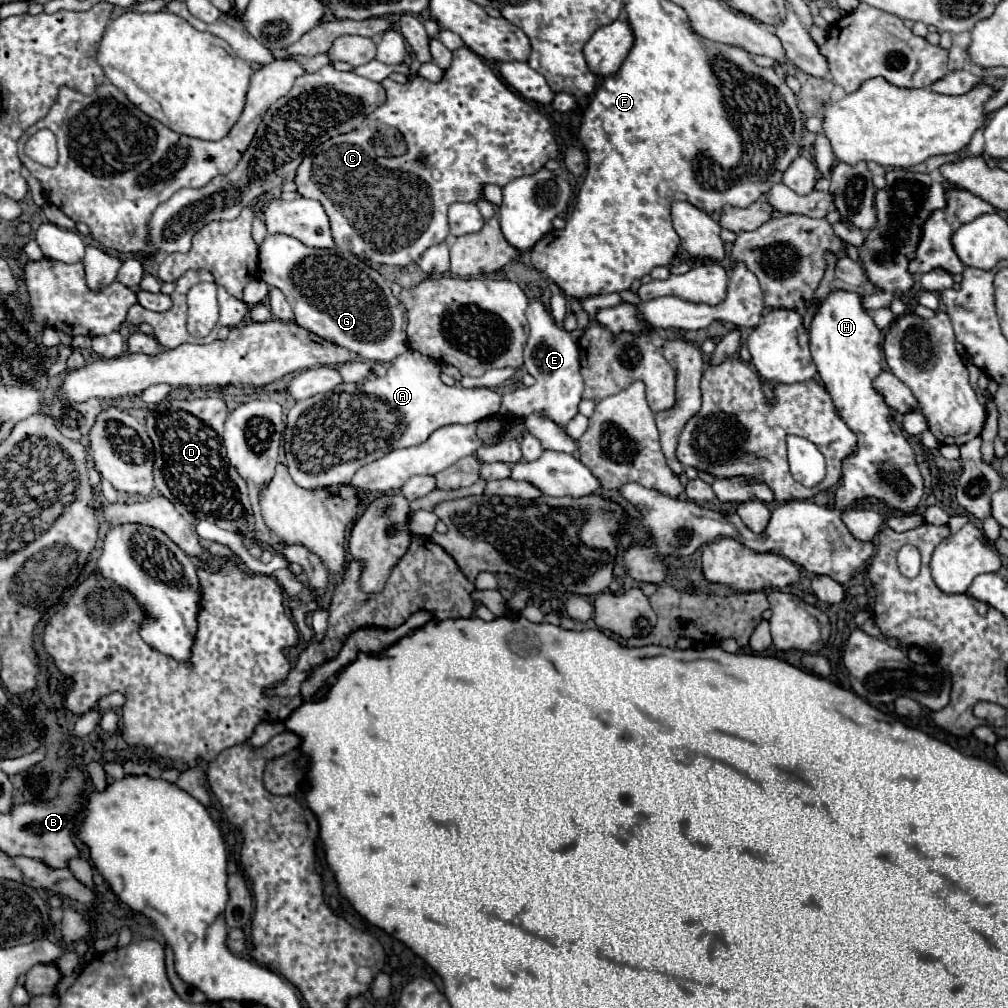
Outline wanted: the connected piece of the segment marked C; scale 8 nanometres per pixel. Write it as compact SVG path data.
M460 47L454 51L454 61L450 65L450 69L444 73L440 83L430 83L424 77L416 77L412 81L408 81L406 85L394 83L392 79L386 78L382 81L382 87L386 91L386 103L380 105L376 111L370 113L362 127L358 127L356 131L348 133L348 135L338 135L336 139L328 139L328 143L322 143L316 151L314 157L304 159L302 165L298 167L296 173L296 185L298 185L298 193L302 197L308 199L316 199L322 203L326 215L330 217L332 223L332 235L334 241L340 249L346 249L350 253L354 253L356 257L368 259L372 263L384 263L384 265L396 265L396 267L408 267L410 263L416 263L416 259L432 245L442 243L448 237L448 221L446 221L446 211L452 203L456 201L476 201L482 195L482 185L486 183L494 183L504 187L506 183L510 183L516 177L524 177L524 175L532 175L538 169L544 167L544 163L548 159L556 159L558 155L558 145L552 133L551 123L544 115L540 115L536 111L534 105L530 105L526 99L522 99L520 95L512 93L498 77L496 73L486 65L486 61L482 57L478 57L474 51L470 51L468 47Z

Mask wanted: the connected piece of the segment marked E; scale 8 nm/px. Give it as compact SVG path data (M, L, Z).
M532 297L528 301L526 317L530 323L530 337L524 349L524 367L532 377L536 377L536 383L532 387L516 389L504 395L500 413L512 417L528 417L532 415L532 411L540 411L542 415L548 415L548 419L556 419L556 423L564 427L578 413L578 403L582 399L580 395L584 391L578 345L570 337L570 333L554 321L540 297Z

